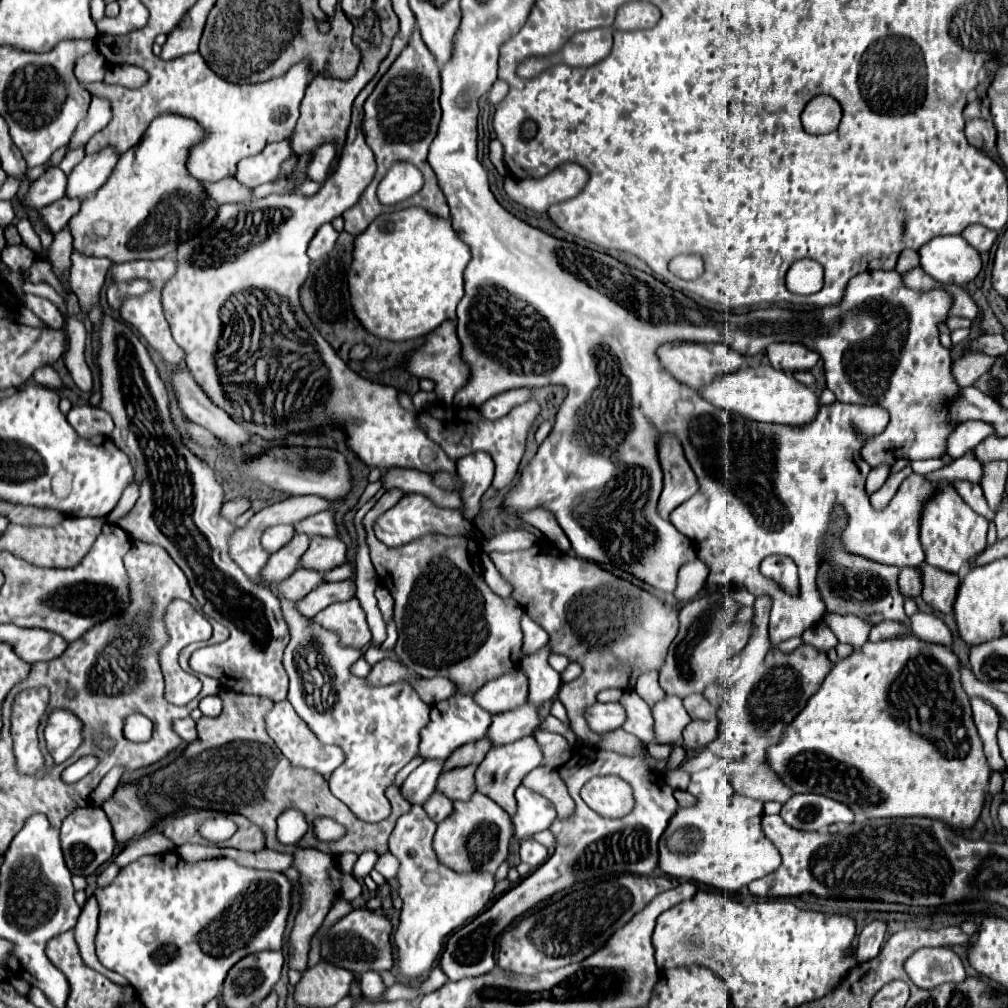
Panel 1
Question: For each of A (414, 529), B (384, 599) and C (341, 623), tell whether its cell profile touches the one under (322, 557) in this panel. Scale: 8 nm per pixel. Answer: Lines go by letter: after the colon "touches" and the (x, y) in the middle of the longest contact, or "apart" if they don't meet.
A: apart
B: apart
C: apart

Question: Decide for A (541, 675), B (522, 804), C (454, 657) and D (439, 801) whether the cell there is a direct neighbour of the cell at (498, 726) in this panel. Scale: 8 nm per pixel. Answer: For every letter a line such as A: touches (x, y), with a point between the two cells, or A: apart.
A: touches (533, 705)
B: apart
C: apart
D: apart

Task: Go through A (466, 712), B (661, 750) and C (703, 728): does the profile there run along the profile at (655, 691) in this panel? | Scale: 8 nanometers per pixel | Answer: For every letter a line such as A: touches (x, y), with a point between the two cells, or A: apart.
A: apart
B: apart
C: apart

